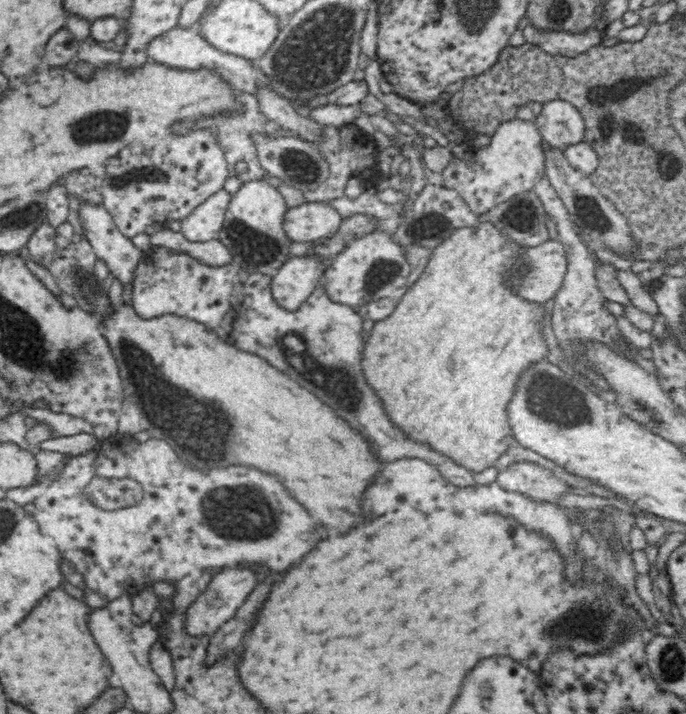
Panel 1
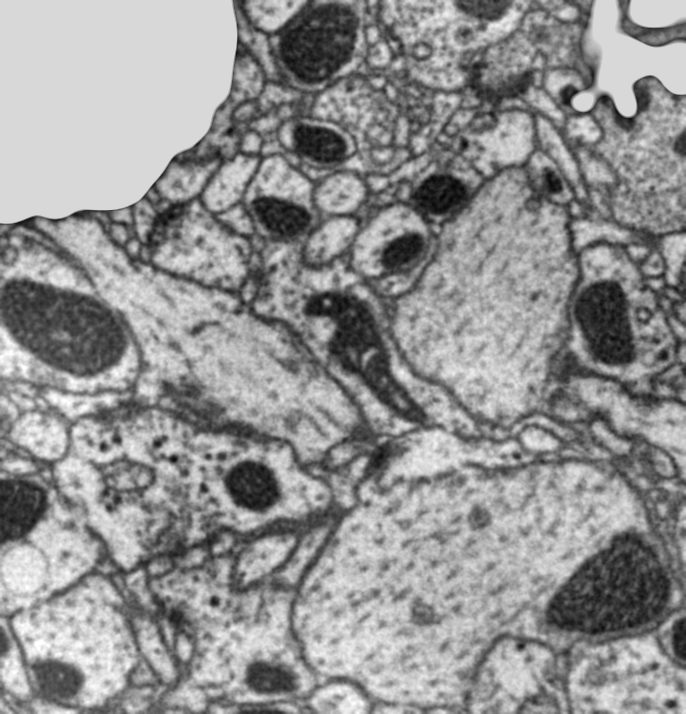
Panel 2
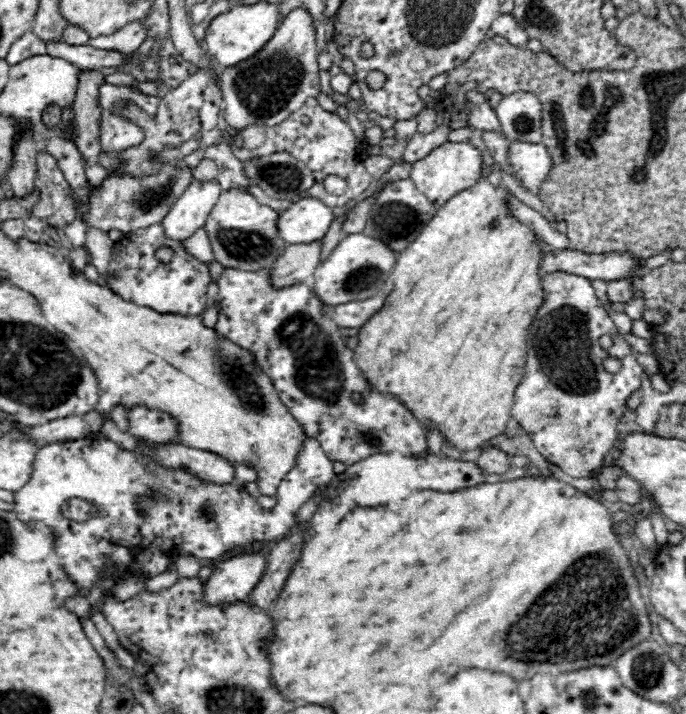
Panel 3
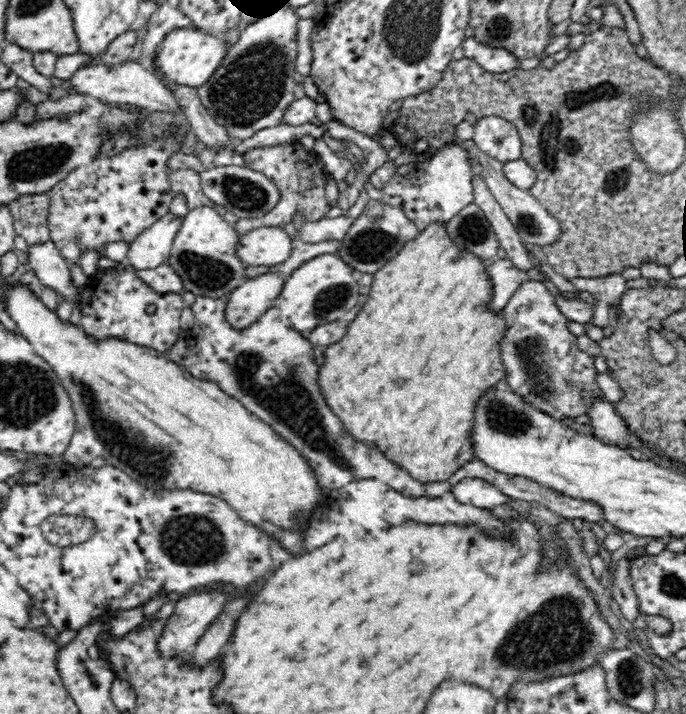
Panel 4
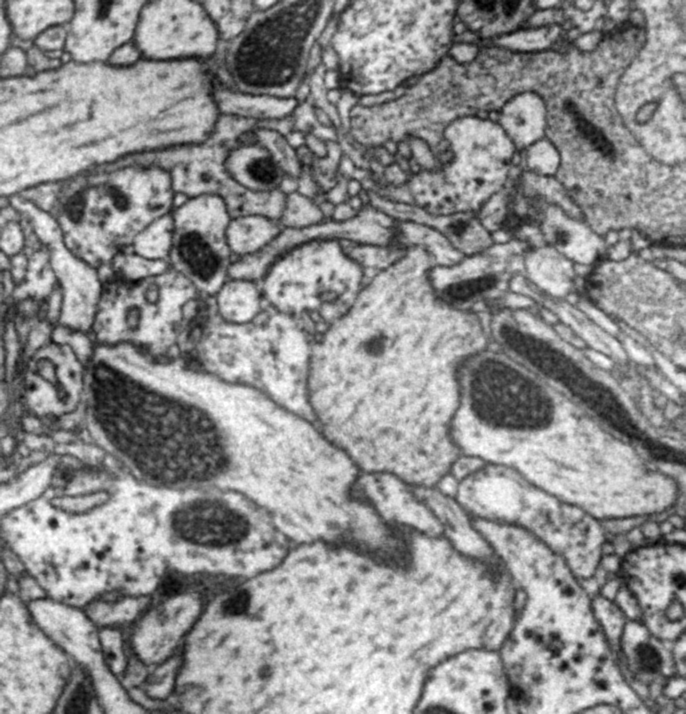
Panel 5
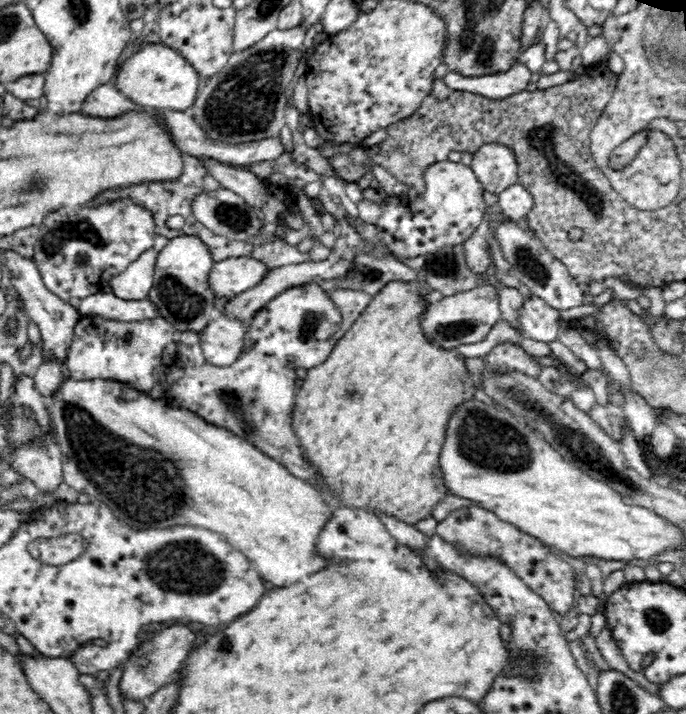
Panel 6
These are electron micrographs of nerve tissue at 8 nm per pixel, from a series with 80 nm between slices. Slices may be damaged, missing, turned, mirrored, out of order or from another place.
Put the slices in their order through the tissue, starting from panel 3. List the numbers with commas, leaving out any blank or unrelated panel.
3, 2, 4, 1, 6, 5

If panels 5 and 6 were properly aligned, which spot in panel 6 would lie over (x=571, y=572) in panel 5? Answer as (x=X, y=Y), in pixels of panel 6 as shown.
(x=547, y=615)

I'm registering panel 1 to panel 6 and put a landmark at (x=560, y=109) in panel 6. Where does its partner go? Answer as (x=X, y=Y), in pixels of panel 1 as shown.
(x=630, y=68)

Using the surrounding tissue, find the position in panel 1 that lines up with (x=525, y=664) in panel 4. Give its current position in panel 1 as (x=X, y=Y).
(x=567, y=648)

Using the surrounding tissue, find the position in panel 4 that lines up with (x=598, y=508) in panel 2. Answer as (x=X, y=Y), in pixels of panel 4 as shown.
(x=539, y=553)

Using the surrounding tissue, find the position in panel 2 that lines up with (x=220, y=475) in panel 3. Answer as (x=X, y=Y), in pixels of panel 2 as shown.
(x=264, y=443)

